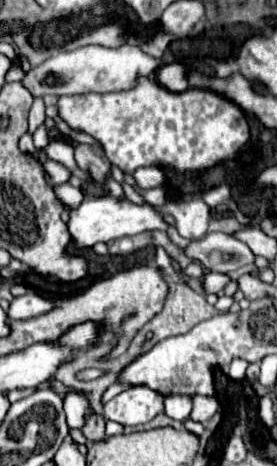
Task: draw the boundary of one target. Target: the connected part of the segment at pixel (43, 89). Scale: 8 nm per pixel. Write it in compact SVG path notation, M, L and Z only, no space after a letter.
M122 44L120 48L104 48L104 46L82 46L72 52L58 52L56 56L48 58L40 66L32 68L24 74L22 86L30 90L34 98L46 94L88 94L88 92L116 92L128 90L134 86L136 76L150 76L162 66L162 60L144 54L138 46Z

